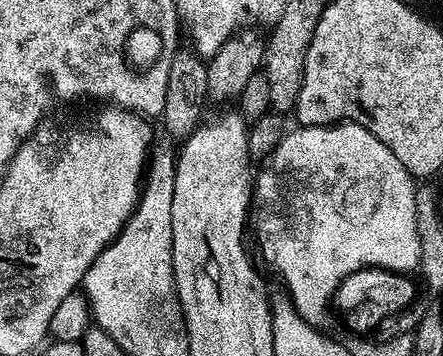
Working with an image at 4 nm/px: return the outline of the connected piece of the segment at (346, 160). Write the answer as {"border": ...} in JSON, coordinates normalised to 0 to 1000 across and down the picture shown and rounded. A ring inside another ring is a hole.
{"border":[[[765,343],[752,354],[729,354],[722,360],[693,360],[673,354],[648,368],[641,390],[623,410],[616,438],[607,441],[600,475],[578,494],[578,562],[591,570],[591,610],[582,618],[582,685],[591,694],[591,719],[628,761],[628,775],[637,784],[637,798],[646,806],[646,820],[655,829],[661,874],[673,876],[691,902],[711,916],[727,916],[736,899],[736,862],[747,862],[747,834],[756,829],[765,798],[781,775],[817,756],[880,756],[887,764],[923,767],[923,753],[941,756],[953,739],[953,705],[948,702],[948,657],[944,654],[944,626],[939,624],[939,525],[937,497],[926,492],[921,478],[822,354],[788,343]]]}

